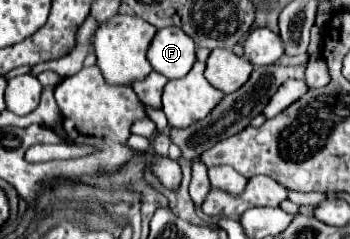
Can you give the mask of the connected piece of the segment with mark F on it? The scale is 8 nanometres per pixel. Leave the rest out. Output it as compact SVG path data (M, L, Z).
M179 26L159 28L149 44L147 60L155 72L169 80L183 78L195 64L195 42Z

